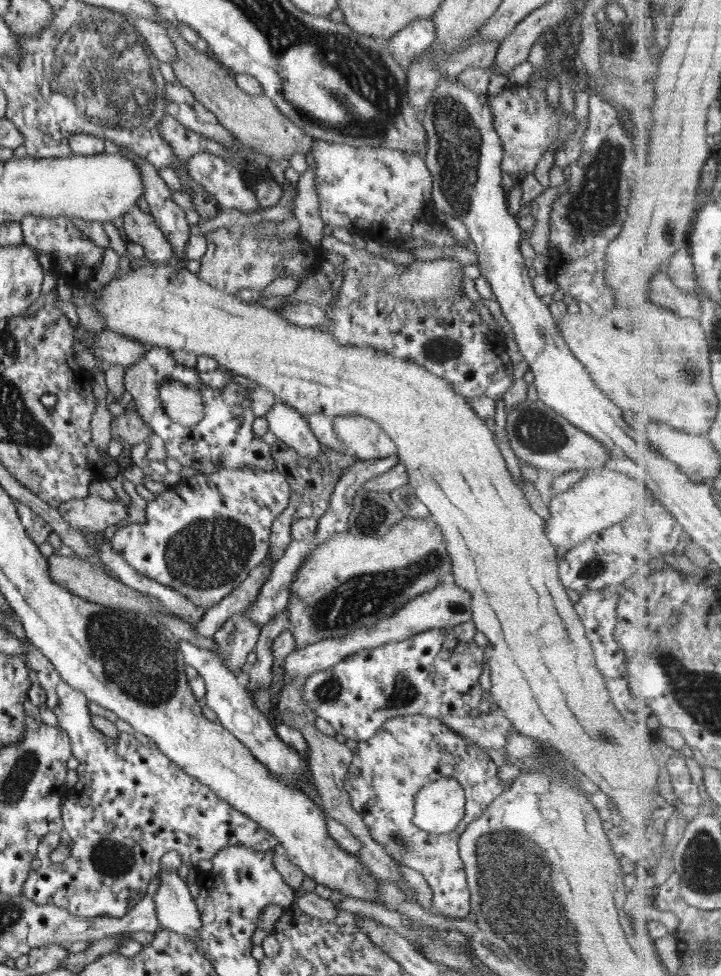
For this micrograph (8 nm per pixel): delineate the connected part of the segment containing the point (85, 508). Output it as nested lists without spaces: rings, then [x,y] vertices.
[[[116,497],[112,501],[75,498],[57,505],[56,511],[75,530],[86,528],[95,533],[123,520],[127,516],[126,508]]]

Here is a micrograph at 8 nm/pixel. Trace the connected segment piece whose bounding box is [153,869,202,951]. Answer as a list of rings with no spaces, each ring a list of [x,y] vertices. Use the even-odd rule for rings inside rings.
[[[176,870],[158,871],[155,876],[160,880],[153,895],[154,911],[160,926],[188,938],[200,950],[198,930],[201,921],[194,899],[187,885],[180,879]]]

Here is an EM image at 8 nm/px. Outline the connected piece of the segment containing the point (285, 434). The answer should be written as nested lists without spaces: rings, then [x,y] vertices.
[[[274,402],[265,413],[267,428],[282,440],[293,453],[302,457],[316,457],[321,444],[315,438],[301,413],[285,403]]]

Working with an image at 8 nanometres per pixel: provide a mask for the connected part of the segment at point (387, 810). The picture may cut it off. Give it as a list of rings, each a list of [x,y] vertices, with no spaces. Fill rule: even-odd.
[[[403,715],[388,718],[367,741],[357,741],[352,750],[352,761],[346,770],[344,789],[348,794],[350,805],[361,817],[371,840],[379,844],[397,864],[405,865],[421,874],[431,889],[432,914],[452,918],[464,918],[470,912],[469,891],[466,885],[465,871],[457,848],[459,835],[475,820],[485,807],[507,790],[511,783],[497,780],[497,767],[491,758],[475,744],[461,737],[444,725],[438,718],[425,715]],[[452,776],[464,791],[464,816],[457,826],[448,833],[433,836],[412,823],[413,801],[421,786],[440,777]]]

